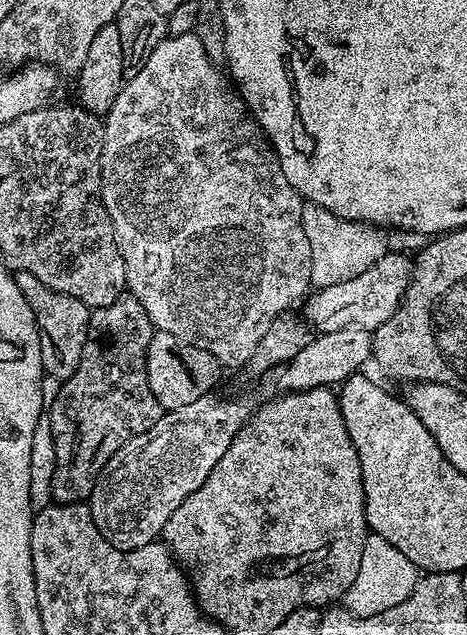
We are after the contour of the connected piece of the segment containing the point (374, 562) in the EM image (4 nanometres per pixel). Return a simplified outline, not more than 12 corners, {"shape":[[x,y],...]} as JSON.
{"shape":[[370,533],[343,606],[362,619],[395,609],[419,578]]}

